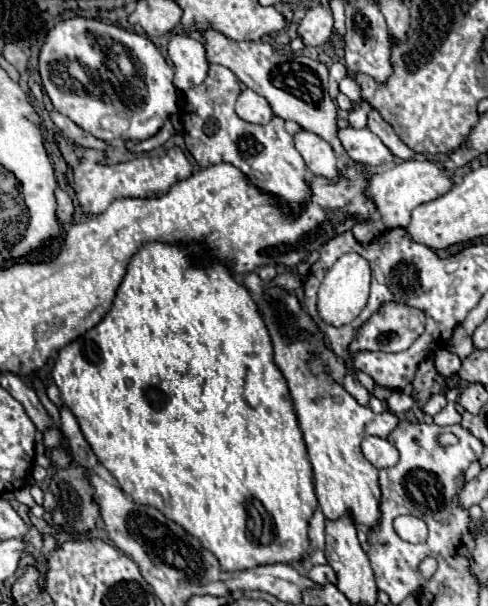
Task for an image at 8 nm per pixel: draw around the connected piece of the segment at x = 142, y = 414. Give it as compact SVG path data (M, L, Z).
M162 242L144 244L140 252L132 256L128 264L128 272L118 288L110 312L102 318L100 324L96 324L84 336L80 336L78 340L70 342L66 348L60 350L58 362L52 370L52 378L60 388L62 402L76 416L80 430L86 442L90 444L92 452L96 454L98 462L110 470L110 474L118 480L118 486L136 504L158 508L166 518L172 518L188 534L198 538L202 546L218 558L220 568L224 572L238 572L238 570L248 570L248 568L276 564L276 562L296 564L308 554L310 548L308 524L318 506L318 500L312 484L312 466L308 462L306 444L302 440L302 432L296 422L288 384L282 372L278 370L278 366L274 364L270 336L248 290L232 278L228 266L224 264L196 262L194 266L194 258L198 256L198 252L204 252L204 248L198 244L188 244L188 246L162 244Z

